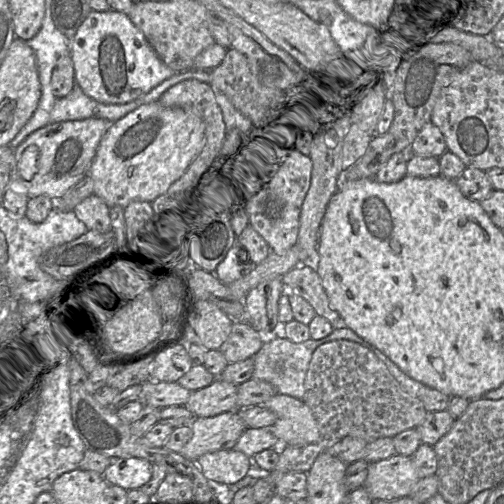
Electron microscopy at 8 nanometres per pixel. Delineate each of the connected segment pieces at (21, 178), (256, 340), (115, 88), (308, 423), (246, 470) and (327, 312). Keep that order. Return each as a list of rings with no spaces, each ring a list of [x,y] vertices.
[[[100,118],[50,123],[32,132],[13,149],[13,167],[9,187],[23,191],[29,198],[45,195],[52,200],[60,199],[72,186],[88,175],[102,137],[110,128],[110,122]]]
[[[233,322],[231,332],[219,350],[229,364],[253,357],[264,341],[265,336],[250,324]]]
[[[116,10],[91,11],[70,42],[76,83],[93,100],[125,104],[150,92],[176,74],[156,54],[129,17]]]
[[[276,394],[261,405],[277,416],[270,430],[281,446],[305,446],[322,439],[311,409],[302,400]]]
[[[235,449],[209,452],[195,462],[207,480],[227,485],[233,485],[257,470],[250,457]]]
[[[298,266],[281,277],[285,292],[295,292],[305,299],[318,316],[334,326],[341,324],[341,317],[330,306],[329,299],[317,272],[310,266]]]

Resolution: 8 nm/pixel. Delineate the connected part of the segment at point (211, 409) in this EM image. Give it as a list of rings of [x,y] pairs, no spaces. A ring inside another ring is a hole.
[[[221,379],[191,391],[184,405],[194,417],[210,417],[237,409],[237,386]]]

